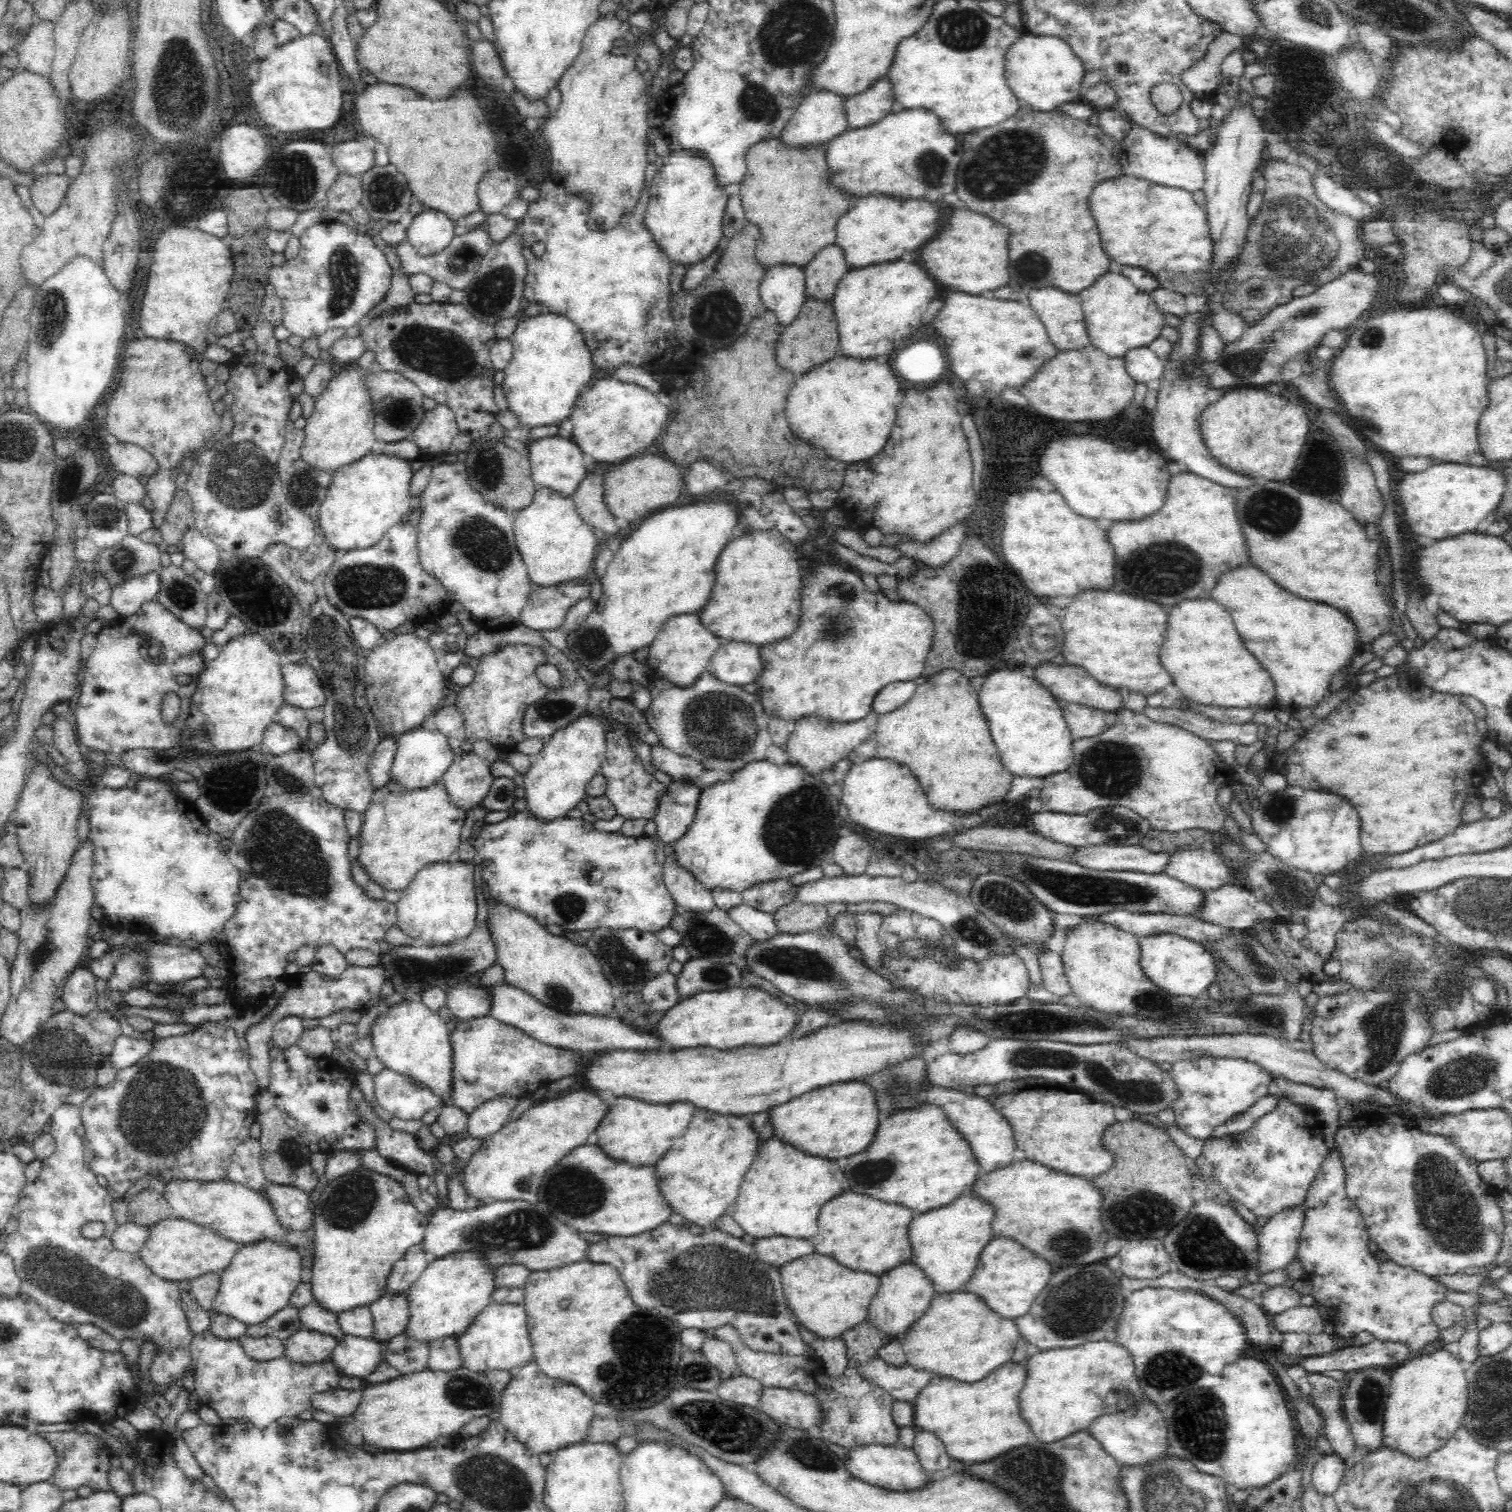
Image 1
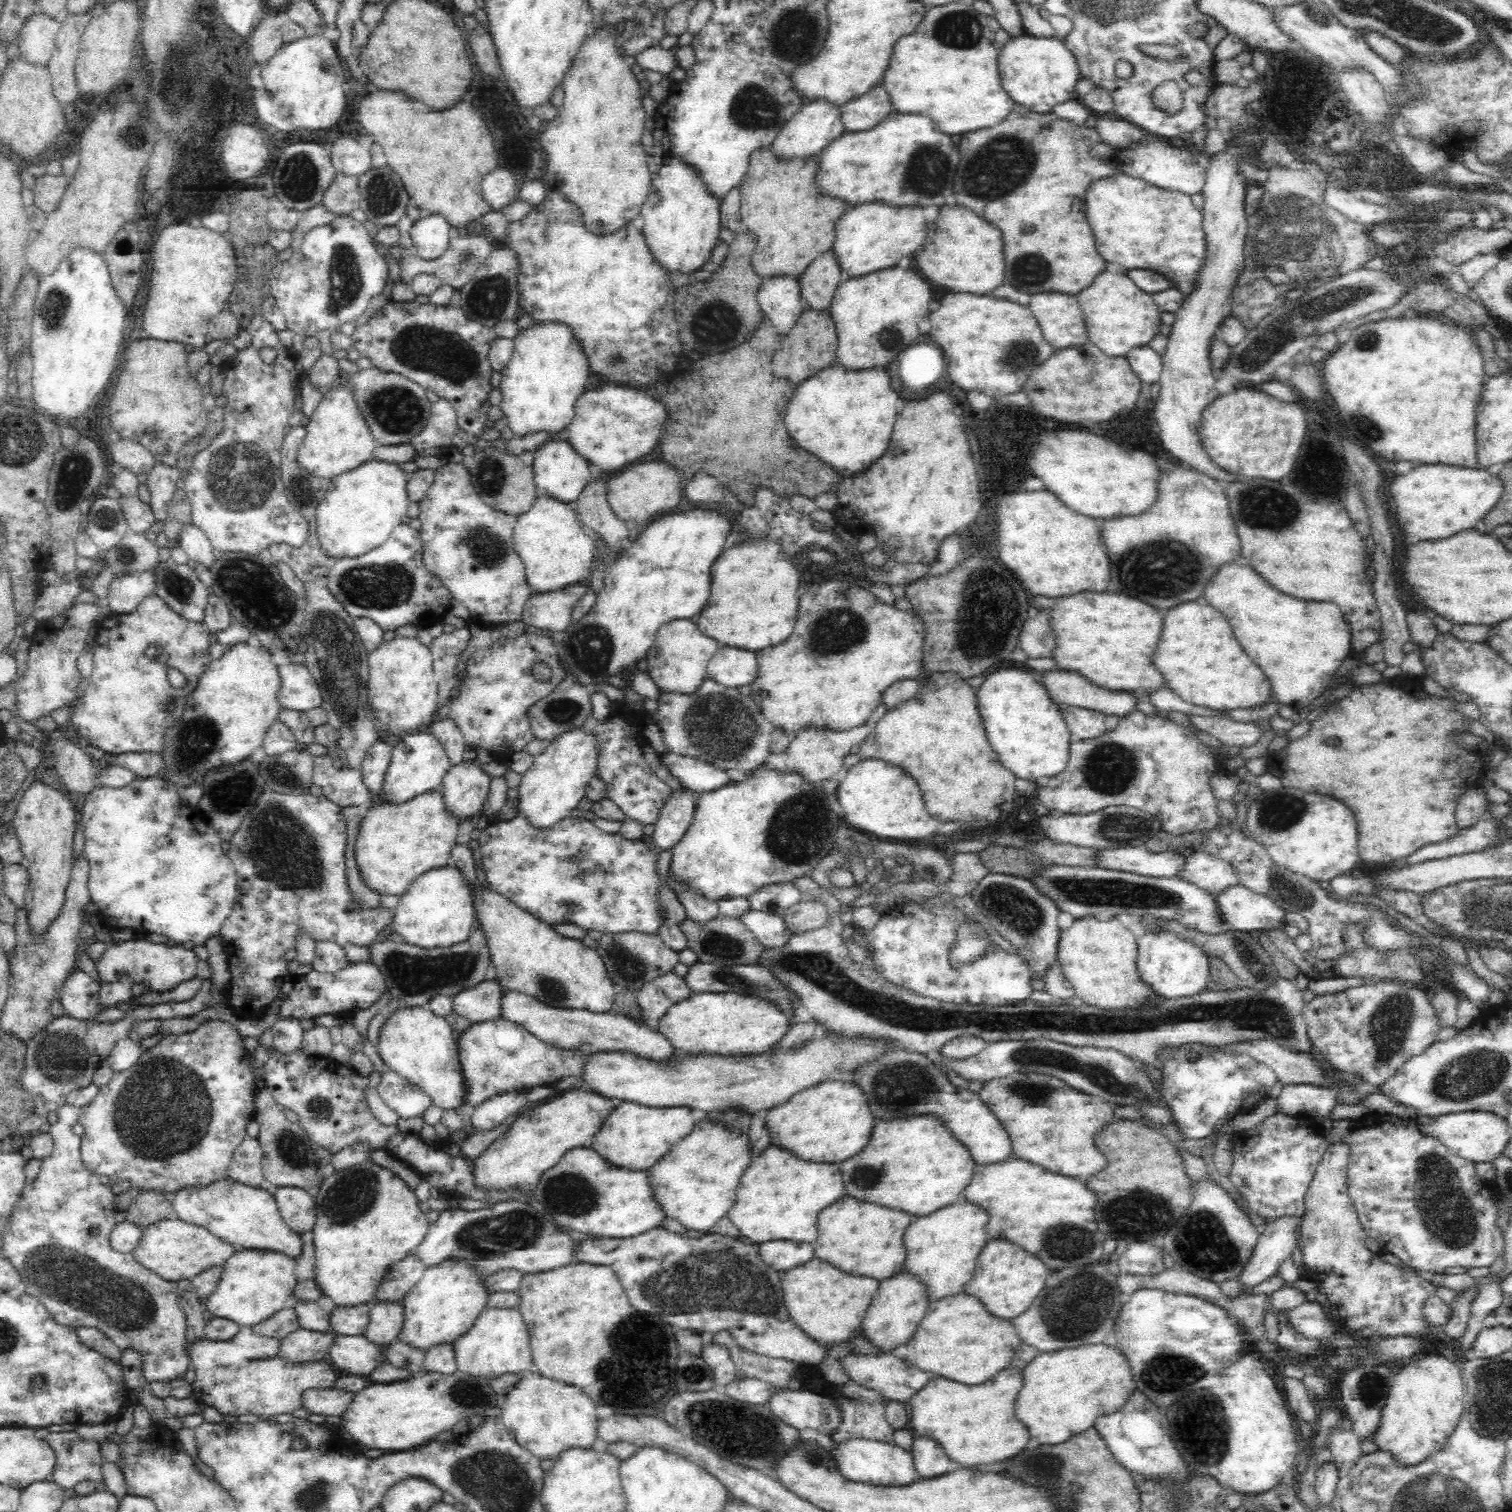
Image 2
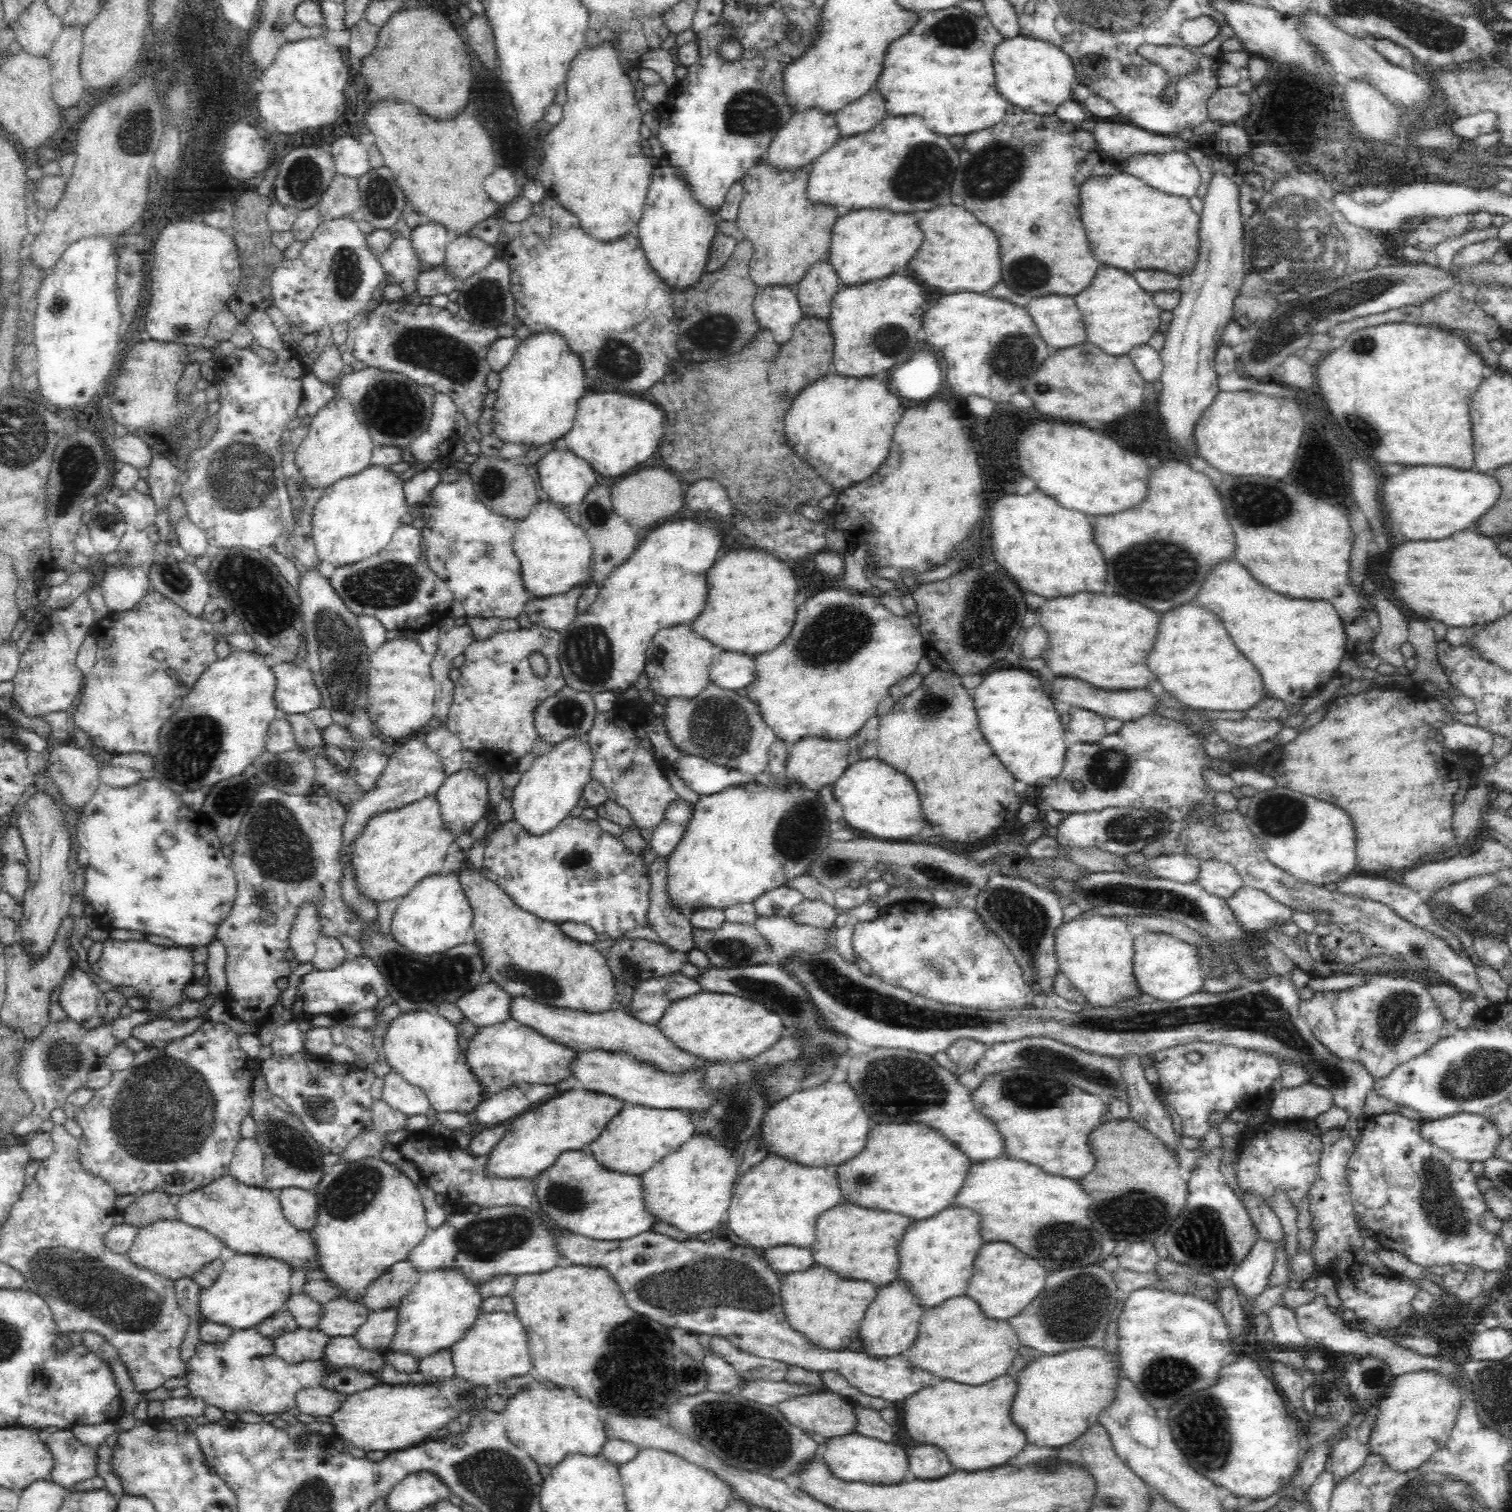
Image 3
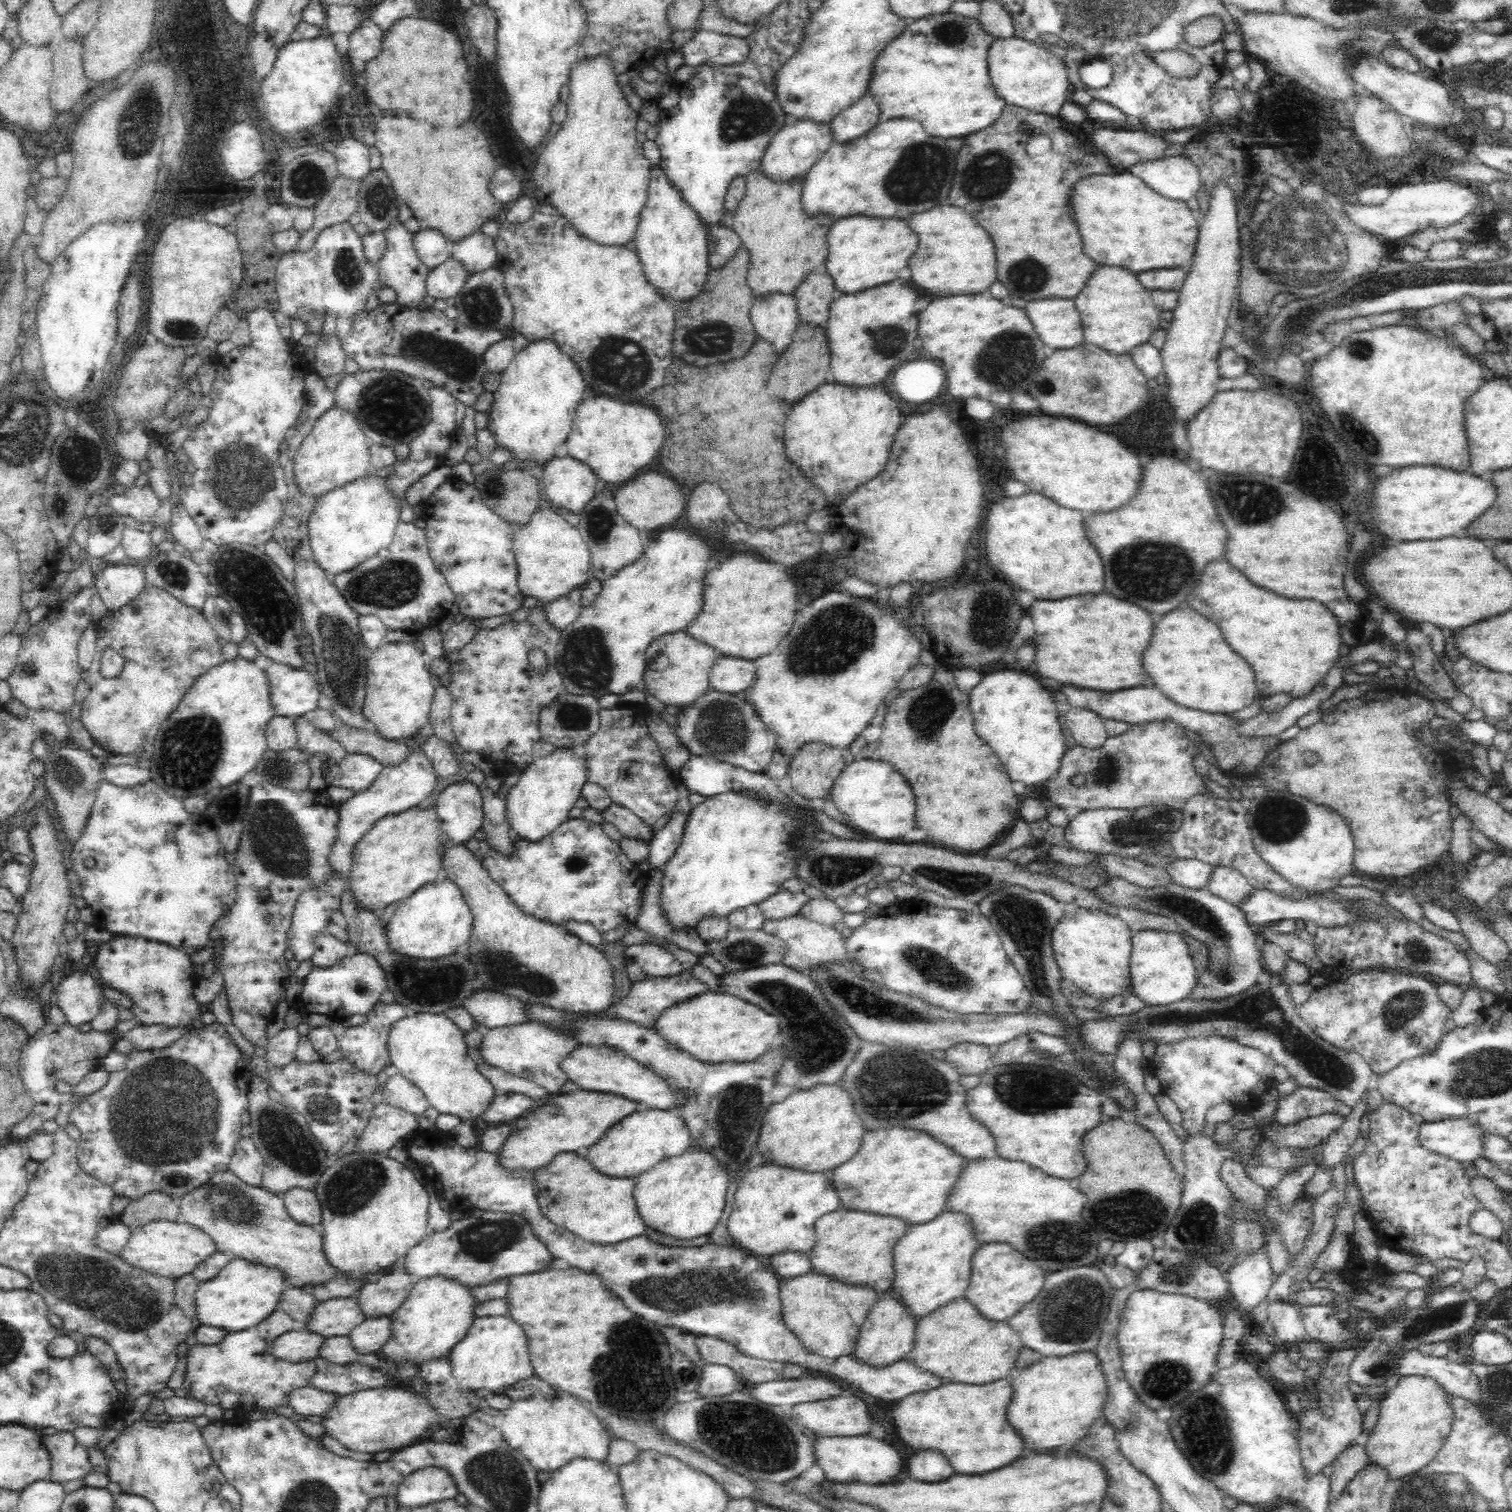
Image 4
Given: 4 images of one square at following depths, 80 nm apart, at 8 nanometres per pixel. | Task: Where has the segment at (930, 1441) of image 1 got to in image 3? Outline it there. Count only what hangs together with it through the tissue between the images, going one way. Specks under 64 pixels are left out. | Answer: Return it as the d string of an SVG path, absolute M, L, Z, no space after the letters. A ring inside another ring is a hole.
M931 1444L908 1447L909 1476L922 1480L938 1480L948 1476L954 1468L941 1448Z

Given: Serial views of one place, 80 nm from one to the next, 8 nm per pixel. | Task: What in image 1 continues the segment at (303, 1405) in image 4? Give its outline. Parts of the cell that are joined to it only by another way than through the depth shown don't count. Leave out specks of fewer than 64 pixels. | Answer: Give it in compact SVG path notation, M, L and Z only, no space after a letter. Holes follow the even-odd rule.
M336 1387L327 1392L314 1392L310 1396L310 1407L315 1412L320 1410L332 1416L344 1417L356 1410L360 1396L362 1396L362 1390L350 1391Z

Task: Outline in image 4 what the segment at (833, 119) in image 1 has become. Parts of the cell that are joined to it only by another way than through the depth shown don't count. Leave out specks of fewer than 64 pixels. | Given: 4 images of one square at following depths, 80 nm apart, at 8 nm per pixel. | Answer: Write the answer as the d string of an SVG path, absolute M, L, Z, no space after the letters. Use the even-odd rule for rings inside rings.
M807 120L786 122L768 143L758 169L770 182L776 184L787 185L792 180L803 180L803 176L806 176L832 143L829 124L814 124Z

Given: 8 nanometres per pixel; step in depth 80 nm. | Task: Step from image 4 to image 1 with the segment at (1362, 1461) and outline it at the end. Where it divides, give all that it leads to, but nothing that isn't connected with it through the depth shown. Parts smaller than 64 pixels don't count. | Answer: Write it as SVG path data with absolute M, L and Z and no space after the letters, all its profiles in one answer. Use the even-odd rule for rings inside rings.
M1311 1372L1307 1377L1312 1387L1310 1400L1324 1420L1322 1436L1331 1442L1333 1454L1346 1462L1356 1452L1357 1444L1342 1412L1343 1384L1322 1373Z

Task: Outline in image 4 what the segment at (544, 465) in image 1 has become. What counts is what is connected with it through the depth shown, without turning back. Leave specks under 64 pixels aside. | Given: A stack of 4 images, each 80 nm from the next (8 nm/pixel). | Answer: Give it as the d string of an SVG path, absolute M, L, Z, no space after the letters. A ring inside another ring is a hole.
M570 455L550 460L541 481L545 486L546 498L564 516L570 512L580 517L598 492L598 477L586 464L572 459Z

